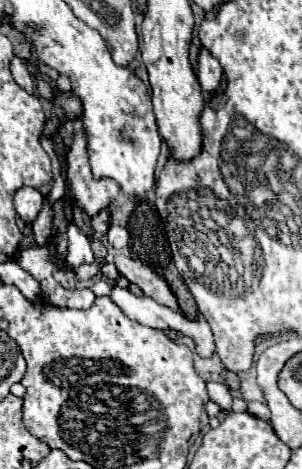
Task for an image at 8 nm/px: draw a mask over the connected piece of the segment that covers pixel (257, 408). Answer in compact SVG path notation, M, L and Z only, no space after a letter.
M259 401L250 402L247 406L247 411L258 418L264 419L265 421L270 420L271 413L265 403Z

